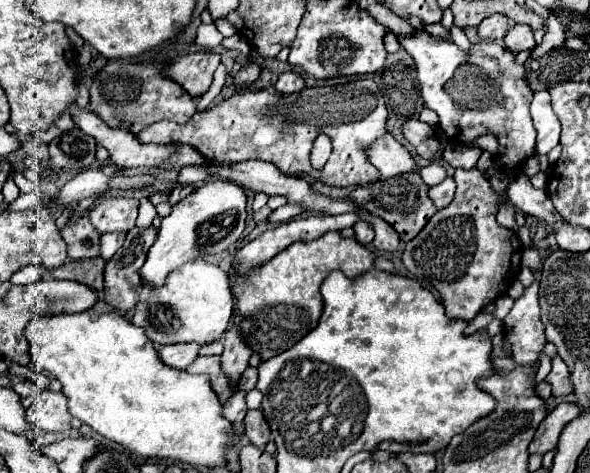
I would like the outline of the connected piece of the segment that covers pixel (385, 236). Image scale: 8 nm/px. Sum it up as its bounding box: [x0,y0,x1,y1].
[373,216,401,252]

